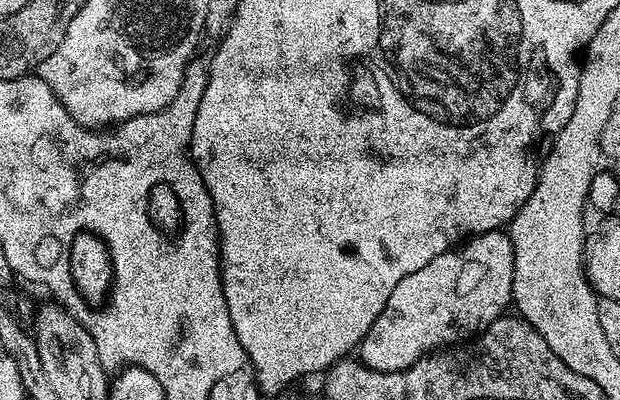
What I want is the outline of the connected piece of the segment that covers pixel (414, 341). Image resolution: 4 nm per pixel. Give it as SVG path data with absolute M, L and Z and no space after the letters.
M494 231L474 235L464 243L448 249L443 255L431 259L427 267L419 267L415 275L399 282L399 287L391 291L387 307L371 323L367 335L359 346L359 359L375 371L403 371L424 357L442 347L452 346L460 337L472 338L489 328L492 321L510 308L513 299L513 272L515 271L515 251L508 232Z

